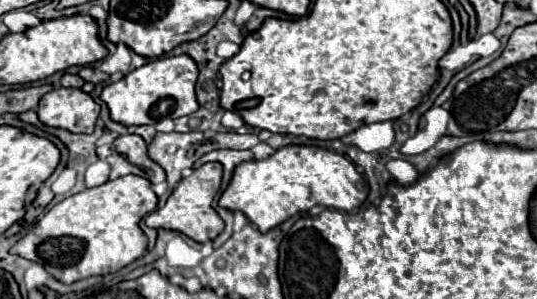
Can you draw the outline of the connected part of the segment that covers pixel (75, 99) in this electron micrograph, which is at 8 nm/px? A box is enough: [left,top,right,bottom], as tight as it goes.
[37,88,99,134]

